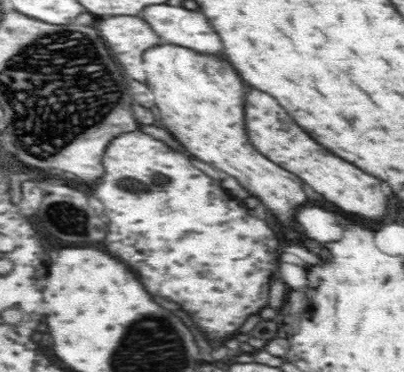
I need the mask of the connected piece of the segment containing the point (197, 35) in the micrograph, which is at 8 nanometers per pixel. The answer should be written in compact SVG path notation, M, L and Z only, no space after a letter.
M158 4L148 6L144 10L144 18L156 30L155 34L168 44L222 56L222 40L218 40L218 32L210 28L210 20L206 20L202 12L186 10L182 6Z

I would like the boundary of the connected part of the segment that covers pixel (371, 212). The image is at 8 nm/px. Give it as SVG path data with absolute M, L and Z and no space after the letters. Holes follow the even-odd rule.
M250 90L246 100L246 126L250 142L272 162L300 176L314 192L322 194L330 204L336 204L350 216L370 222L382 222L388 216L388 196L384 194L382 182L364 174L346 160L336 158L332 152L314 142L306 132L302 132L296 122L286 114L286 110L266 92ZM286 130L286 132L278 132ZM302 132L302 134L296 134Z

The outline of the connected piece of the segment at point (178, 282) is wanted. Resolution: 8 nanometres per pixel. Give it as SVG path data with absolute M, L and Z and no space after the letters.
M140 130L124 132L122 136L118 136L118 140L114 140L114 144L110 144L110 148L106 148L106 156L102 158L102 162L104 162L104 168L106 168L106 176L102 180L96 180L94 184L90 184L90 192L94 192L94 196L104 204L104 214L108 218L108 232L104 236L104 248L112 256L118 256L124 264L130 264L130 268L134 268L134 272L138 274L142 284L146 284L148 292L164 296L164 298L176 302L178 306L182 306L182 310L188 312L188 316L196 324L196 328L202 328L200 332L206 338L210 336L208 342L218 342L218 340L226 340L226 338L234 336L238 332L238 328L250 316L254 316L254 314L262 312L264 308L268 308L270 284L272 284L272 278L278 274L278 248L280 248L278 246L278 236L274 234L274 228L270 228L270 224L266 224L264 220L258 220L252 214L248 214L248 210L242 204L238 204L236 198L226 194L226 190L222 192L220 184L214 178L210 178L202 170L194 168L190 164L188 156L184 156L178 150L172 150L162 140L156 140L156 138L152 138L152 136L148 136Z

